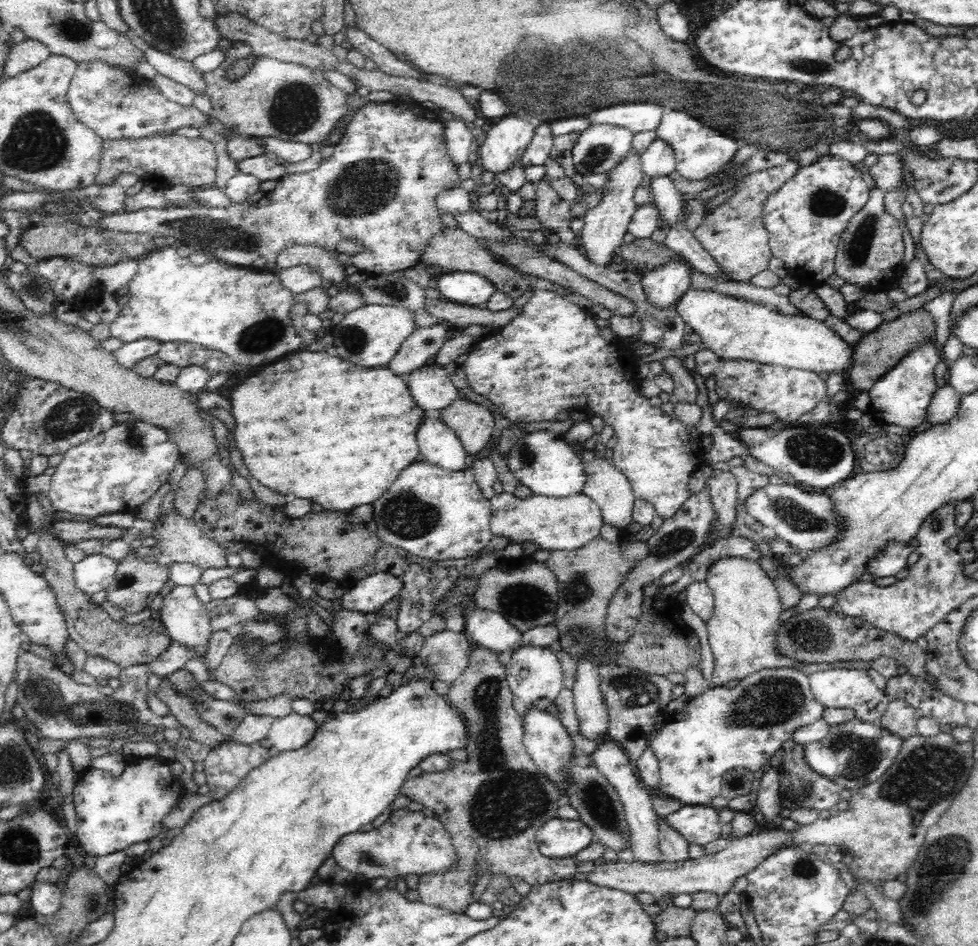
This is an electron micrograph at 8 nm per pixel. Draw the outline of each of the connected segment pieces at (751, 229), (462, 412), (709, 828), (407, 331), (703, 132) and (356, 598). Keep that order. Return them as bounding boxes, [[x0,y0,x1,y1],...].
[[693,158,801,282],[439,396,494,454],[665,804,722,846],[331,304,418,368],[655,110,740,180],[338,571,404,615]]

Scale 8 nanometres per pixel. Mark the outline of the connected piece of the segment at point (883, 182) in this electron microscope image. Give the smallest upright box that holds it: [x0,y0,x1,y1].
[869,153,908,192]

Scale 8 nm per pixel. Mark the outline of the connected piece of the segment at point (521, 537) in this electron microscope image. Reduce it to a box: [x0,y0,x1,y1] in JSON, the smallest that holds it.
[490,493,605,550]

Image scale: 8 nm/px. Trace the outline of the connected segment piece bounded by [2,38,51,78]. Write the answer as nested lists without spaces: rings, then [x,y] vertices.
[[[28,39],[17,46],[10,47],[8,59],[5,62],[3,76],[16,76],[18,73],[39,66],[51,56],[48,46],[38,40]]]

